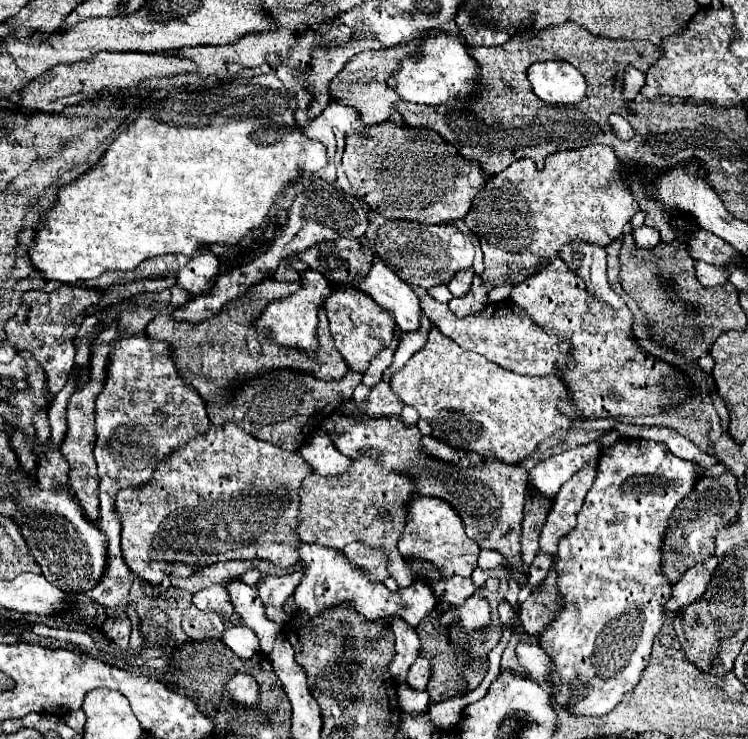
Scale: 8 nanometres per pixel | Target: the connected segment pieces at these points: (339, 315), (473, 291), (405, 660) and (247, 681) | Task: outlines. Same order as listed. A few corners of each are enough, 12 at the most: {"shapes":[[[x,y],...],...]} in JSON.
{"shapes":[[[358,288],[324,302],[350,370],[364,372],[396,324]],[[476,274],[464,298],[448,306],[458,318],[478,314],[488,306],[488,284]],[[400,618],[394,620],[396,656],[388,672],[404,682],[420,654],[416,630]],[[236,674],[226,684],[232,702],[254,706],[258,684],[250,674]]]}

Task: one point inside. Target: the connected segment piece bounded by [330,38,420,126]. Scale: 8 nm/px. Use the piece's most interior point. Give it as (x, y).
(361, 84)

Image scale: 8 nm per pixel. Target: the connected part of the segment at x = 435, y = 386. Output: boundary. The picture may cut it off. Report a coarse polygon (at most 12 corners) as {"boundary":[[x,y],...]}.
{"boundary":[[430,330],[390,386],[438,440],[522,462],[572,428],[556,376]]}

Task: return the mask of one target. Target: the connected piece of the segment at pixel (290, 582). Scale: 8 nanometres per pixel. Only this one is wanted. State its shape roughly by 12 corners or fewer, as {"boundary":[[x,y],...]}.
{"boundary":[[302,574],[266,576],[256,590],[268,620],[288,622],[284,604]]}

